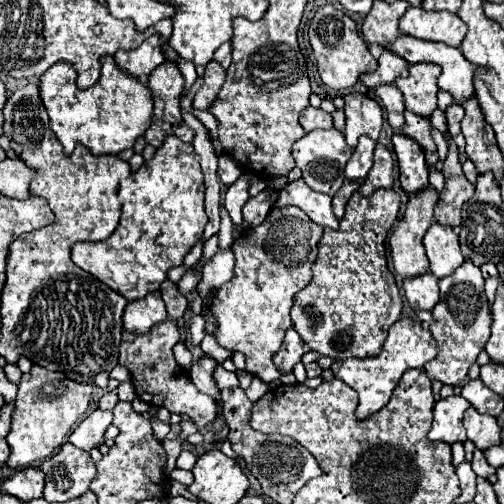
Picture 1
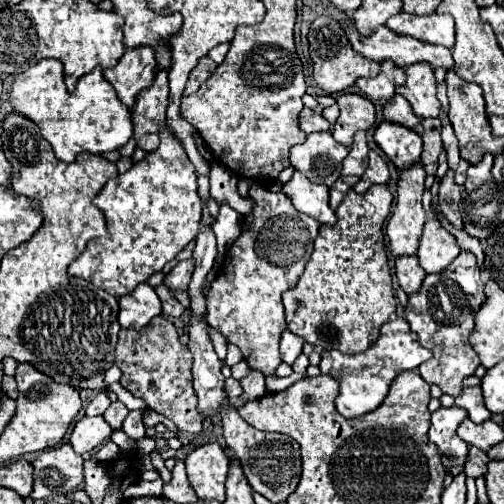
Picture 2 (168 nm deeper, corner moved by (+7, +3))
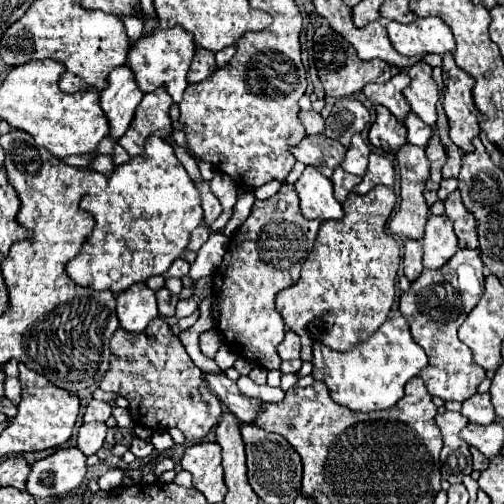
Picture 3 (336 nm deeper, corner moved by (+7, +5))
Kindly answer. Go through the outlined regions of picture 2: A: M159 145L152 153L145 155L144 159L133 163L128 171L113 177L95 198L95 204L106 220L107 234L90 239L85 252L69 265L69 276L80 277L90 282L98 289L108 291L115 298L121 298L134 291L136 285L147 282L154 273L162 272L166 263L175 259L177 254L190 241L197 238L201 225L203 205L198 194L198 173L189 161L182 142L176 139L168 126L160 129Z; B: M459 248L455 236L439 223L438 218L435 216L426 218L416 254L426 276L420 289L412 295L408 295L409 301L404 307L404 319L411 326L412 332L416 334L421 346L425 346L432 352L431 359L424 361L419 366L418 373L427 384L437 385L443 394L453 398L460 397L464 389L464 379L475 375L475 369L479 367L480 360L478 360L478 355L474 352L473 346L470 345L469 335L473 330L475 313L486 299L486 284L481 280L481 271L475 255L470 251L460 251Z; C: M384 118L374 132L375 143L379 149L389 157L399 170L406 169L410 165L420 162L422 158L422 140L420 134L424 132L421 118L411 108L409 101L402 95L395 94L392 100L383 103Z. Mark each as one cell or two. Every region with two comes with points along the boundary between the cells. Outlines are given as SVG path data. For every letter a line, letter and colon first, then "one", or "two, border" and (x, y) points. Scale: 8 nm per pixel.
A: one
B: two, border (460, 251), (443, 270), (426, 274)
C: two, border (385, 120), (398, 122), (419, 134)

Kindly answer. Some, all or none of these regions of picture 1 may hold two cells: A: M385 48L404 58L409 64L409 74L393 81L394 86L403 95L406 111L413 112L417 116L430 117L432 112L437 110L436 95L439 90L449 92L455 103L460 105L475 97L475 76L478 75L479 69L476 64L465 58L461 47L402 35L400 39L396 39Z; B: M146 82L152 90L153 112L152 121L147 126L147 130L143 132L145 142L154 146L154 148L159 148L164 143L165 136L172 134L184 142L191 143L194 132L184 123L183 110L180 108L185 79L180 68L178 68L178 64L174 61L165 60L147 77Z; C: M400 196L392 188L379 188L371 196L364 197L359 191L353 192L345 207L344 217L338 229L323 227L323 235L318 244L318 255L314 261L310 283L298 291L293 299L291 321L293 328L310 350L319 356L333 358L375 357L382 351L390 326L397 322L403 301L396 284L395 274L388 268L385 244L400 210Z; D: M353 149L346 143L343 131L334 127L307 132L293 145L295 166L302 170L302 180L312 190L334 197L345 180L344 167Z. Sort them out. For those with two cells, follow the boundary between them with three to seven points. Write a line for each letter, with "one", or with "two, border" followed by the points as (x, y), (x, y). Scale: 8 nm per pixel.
A: two, border (409, 65), (415, 62), (435, 63), (440, 68), (440, 74), (436, 78), (439, 89)
B: one
C: one
D: one

